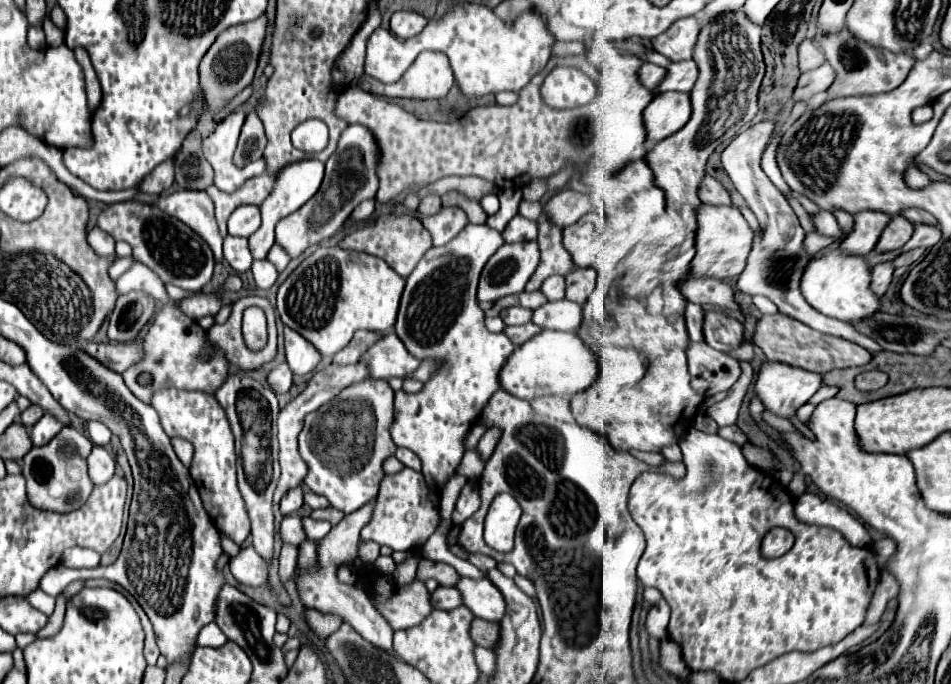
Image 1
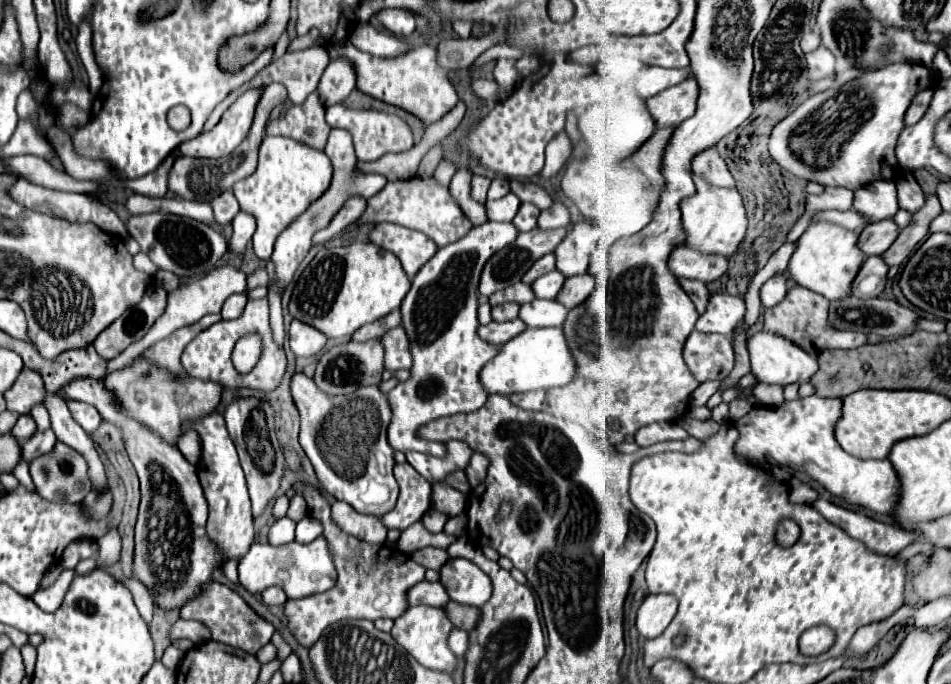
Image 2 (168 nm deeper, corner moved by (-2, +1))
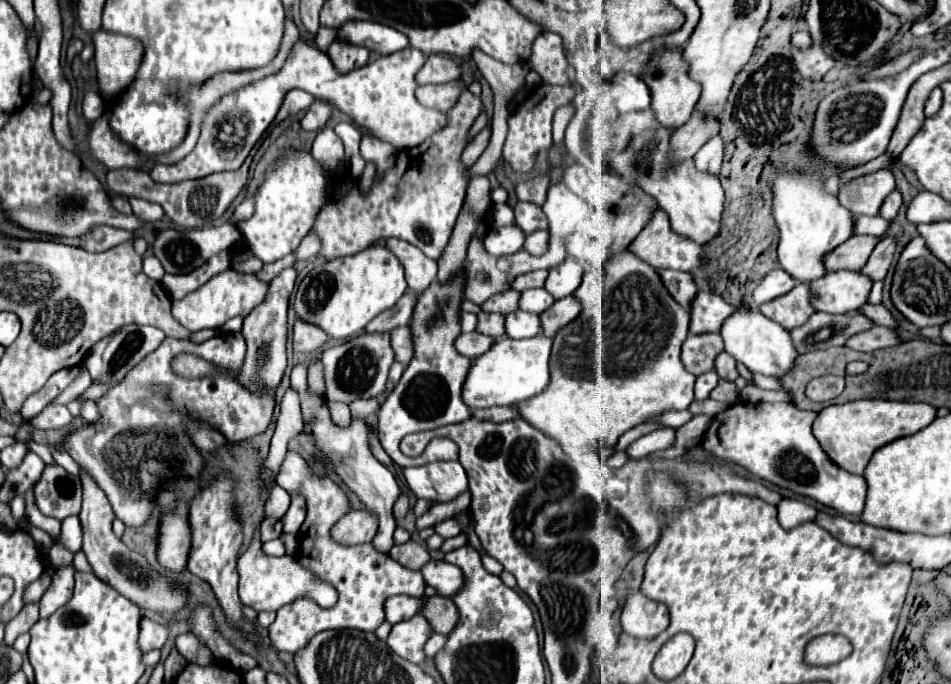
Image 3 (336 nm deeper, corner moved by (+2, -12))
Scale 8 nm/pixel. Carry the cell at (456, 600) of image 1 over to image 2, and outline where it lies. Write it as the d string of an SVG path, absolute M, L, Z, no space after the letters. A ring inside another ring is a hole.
M419 582L407 592L407 604L417 606L417 604L427 604L427 606L443 606L447 604L447 592L441 586L441 582Z

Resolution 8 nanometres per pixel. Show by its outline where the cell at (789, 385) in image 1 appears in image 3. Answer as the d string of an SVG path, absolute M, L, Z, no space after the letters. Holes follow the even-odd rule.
M739 307L739 311L733 313L723 323L721 337L725 341L725 351L737 363L743 363L751 373L781 379L783 375L787 375L795 367L795 361L799 357L799 353L797 353L797 349L795 349L795 345L791 341L791 335L781 325L777 325L775 321L761 315L759 309Z

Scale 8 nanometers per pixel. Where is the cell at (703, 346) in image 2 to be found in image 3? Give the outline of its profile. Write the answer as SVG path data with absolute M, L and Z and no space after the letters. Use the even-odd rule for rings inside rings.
M719 333L689 335L681 349L681 361L689 373L699 377L715 367L715 359L721 351L723 339Z

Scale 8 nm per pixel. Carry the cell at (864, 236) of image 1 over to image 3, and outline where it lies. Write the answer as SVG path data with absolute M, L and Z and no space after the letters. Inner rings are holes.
M871 173L849 181L839 191L839 203L853 215L879 215L885 197L895 189L893 173Z

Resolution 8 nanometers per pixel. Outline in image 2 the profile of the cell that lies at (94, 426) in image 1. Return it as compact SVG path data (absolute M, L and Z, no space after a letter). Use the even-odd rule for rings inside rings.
M67 400L67 408L69 408L73 420L75 420L85 432L97 430L97 426L99 426L99 422L101 422L101 416L99 416L99 412L97 412L95 406L85 404L85 402L79 402L79 400Z

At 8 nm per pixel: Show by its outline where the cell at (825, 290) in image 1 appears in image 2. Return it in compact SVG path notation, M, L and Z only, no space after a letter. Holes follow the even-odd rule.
M813 220L795 242L795 252L787 268L791 280L803 284L805 288L813 288L813 292L827 296L829 302L847 298L851 294L851 282L859 272L859 264L863 264L865 260L863 252L855 248L855 240L857 232L853 230L845 230L833 222Z

